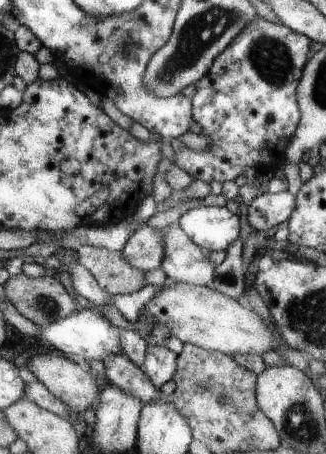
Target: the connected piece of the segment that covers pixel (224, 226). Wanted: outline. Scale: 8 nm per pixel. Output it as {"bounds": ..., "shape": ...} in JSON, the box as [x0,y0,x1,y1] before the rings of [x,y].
{"bounds":[177,206,243,252],"shape":[[[227,206],[197,207],[187,211],[177,223],[193,243],[208,252],[225,252],[243,233],[239,217]]]}

